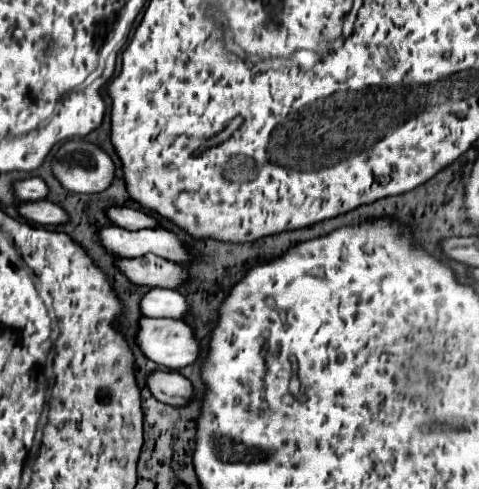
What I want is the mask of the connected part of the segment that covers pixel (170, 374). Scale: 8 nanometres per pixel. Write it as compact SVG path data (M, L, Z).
M150 371L146 375L146 387L150 393L168 405L186 405L192 395L192 385L176 371Z

